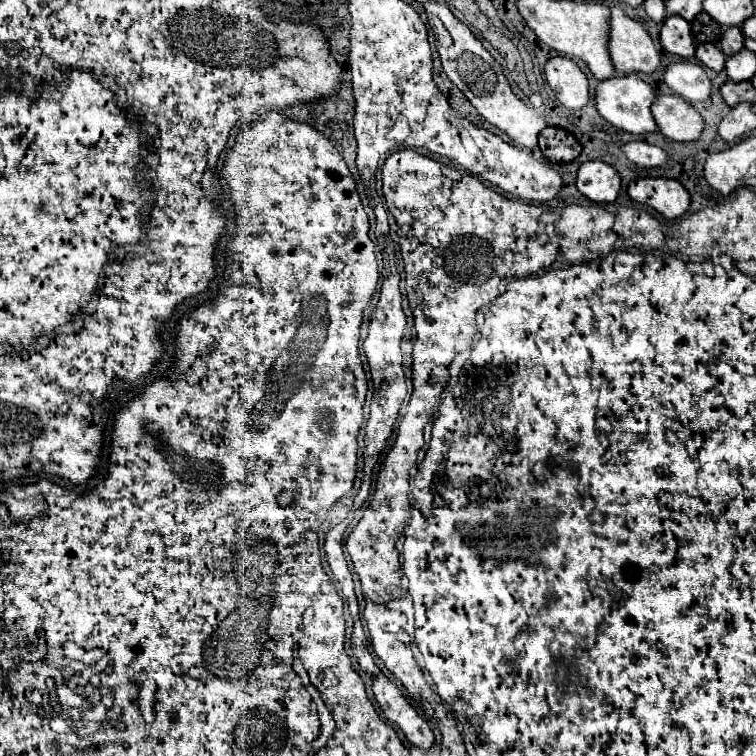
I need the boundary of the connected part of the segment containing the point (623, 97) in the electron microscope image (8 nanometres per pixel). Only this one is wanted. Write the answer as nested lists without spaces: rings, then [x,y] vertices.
[[[637,74],[627,76],[613,76],[609,80],[603,80],[595,88],[595,106],[597,112],[611,122],[615,128],[625,130],[629,134],[647,134],[655,132],[655,118],[651,114],[651,104],[655,100],[655,90],[643,82]]]

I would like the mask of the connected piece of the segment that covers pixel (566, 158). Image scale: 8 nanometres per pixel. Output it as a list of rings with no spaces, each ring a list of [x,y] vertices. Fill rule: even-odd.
[[[545,128],[539,134],[539,148],[543,156],[553,164],[571,162],[581,154],[581,142],[575,140],[567,130],[563,128]]]

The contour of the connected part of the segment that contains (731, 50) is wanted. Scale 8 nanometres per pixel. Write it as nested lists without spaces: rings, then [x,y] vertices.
[[[739,26],[727,28],[723,32],[723,38],[721,38],[721,50],[723,50],[723,54],[729,58],[729,56],[737,54],[741,48],[743,48],[743,34],[741,34]]]

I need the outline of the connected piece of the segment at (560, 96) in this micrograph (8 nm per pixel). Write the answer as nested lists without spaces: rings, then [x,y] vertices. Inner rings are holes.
[[[567,56],[549,58],[545,78],[555,92],[555,98],[571,110],[583,108],[589,102],[589,82],[581,68]]]

